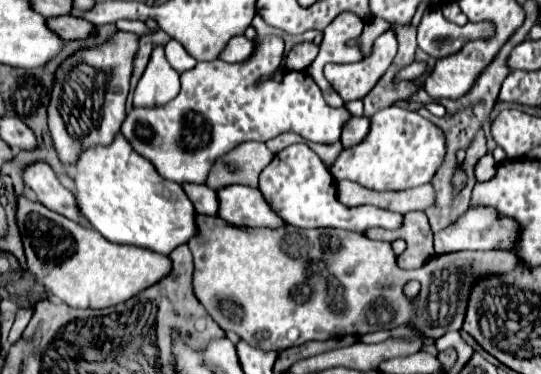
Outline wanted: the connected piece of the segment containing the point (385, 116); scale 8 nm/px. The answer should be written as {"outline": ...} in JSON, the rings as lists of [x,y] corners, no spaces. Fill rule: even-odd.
{"outline":[[[394,105],[378,111],[370,121],[368,137],[356,145],[356,149],[344,149],[334,167],[330,167],[330,173],[338,181],[350,179],[376,191],[398,191],[430,183],[446,155],[444,131],[418,113],[410,113]]]}

